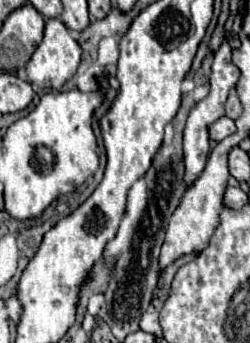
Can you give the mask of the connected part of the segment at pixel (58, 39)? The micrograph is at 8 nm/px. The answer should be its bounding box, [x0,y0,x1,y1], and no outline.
[25,18,81,88]

